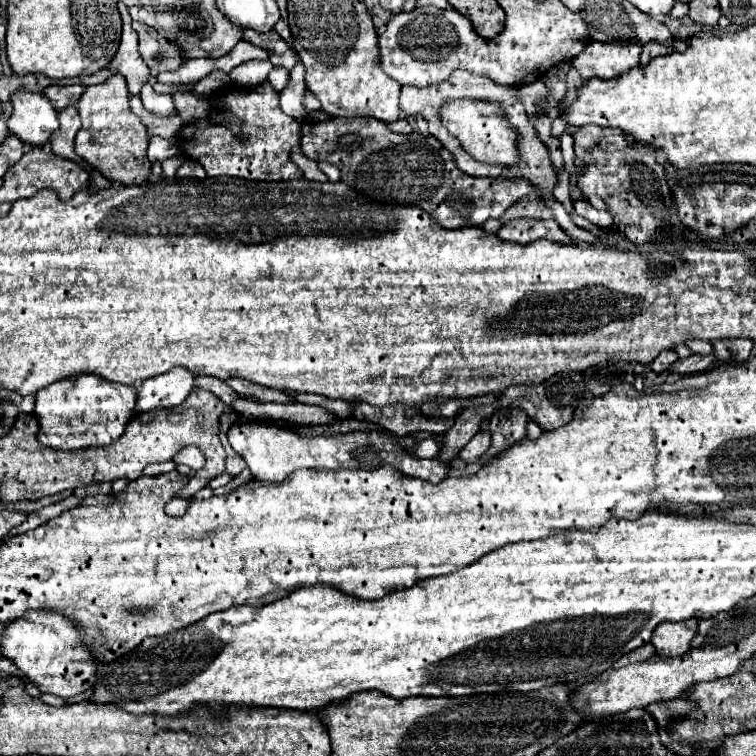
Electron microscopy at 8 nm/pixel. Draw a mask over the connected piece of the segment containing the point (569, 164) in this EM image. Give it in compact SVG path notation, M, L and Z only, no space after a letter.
M563 133L563 135L559 137L559 141L561 141L561 149L563 149L565 169L567 169L569 173L575 173L575 165L573 165L573 159L575 159L575 155L573 155L573 135Z

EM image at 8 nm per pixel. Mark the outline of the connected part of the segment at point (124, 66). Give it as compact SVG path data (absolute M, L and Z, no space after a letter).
M119 1L117 7L119 7L119 13L121 13L122 34L115 61L111 61L111 65L107 65L107 69L103 69L103 73L77 77L77 83L81 83L83 87L99 85L99 83L105 83L109 77L113 77L115 73L121 73L125 77L125 81L127 81L129 93L131 95L139 95L141 87L147 83L149 69L147 69L147 65L143 63L143 59L139 55L137 33L131 27L131 15L127 11L127 5L123 5Z

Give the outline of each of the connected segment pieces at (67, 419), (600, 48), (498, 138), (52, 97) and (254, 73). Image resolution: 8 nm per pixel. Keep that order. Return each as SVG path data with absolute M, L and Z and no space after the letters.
M75 377L71 381L59 381L59 385L49 385L36 393L34 416L37 418L39 437L53 437L51 447L57 450L77 450L111 445L117 441L135 407L135 389L123 389L123 385L107 385L97 377Z
M591 41L573 61L571 65L579 71L583 81L589 81L593 77L597 79L615 79L629 69L639 65L641 47L637 45L607 45L607 43L595 43Z
M451 99L441 109L441 121L461 141L463 149L469 155L473 155L477 161L491 165L517 163L515 131L511 129L511 125L507 125L499 105L487 101L475 101L475 99Z
M53 85L53 87L47 87L45 91L45 97L51 101L51 105L61 111L69 105L75 105L83 93L83 87L81 85L69 85L69 87L59 87L59 85Z
M251 60L235 67L229 77L231 81L235 81L237 85L259 85L259 81L267 79L269 71L273 69L273 65L269 60Z

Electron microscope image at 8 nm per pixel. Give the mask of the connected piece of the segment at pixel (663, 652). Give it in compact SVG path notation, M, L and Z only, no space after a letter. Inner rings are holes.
M667 623L657 625L651 643L655 645L659 657L681 657L687 653L693 635L695 633L685 633L685 623ZM679 625L683 625L683 633L679 631Z

